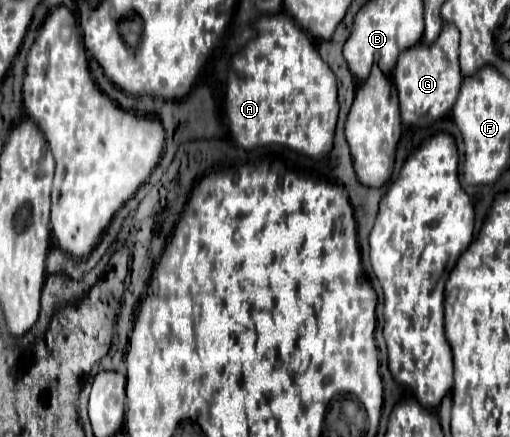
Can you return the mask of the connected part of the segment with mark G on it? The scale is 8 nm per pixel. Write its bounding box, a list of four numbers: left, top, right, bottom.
[392,24,462,128]

